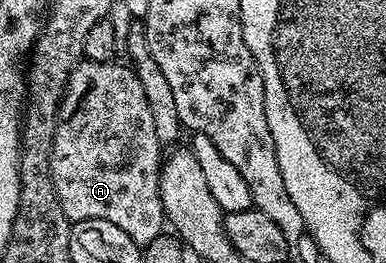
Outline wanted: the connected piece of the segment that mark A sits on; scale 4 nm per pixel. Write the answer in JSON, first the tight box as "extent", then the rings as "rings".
{"extent":[49,61,166,246],"rings":[[[78,61],[69,73],[61,107],[57,110],[58,123],[49,148],[49,174],[59,207],[70,222],[87,219],[107,219],[135,239],[139,246],[150,245],[162,236],[161,225],[166,224],[163,203],[159,195],[159,179],[163,164],[163,144],[156,135],[155,121],[144,95],[143,84],[128,64],[112,61]]]}

